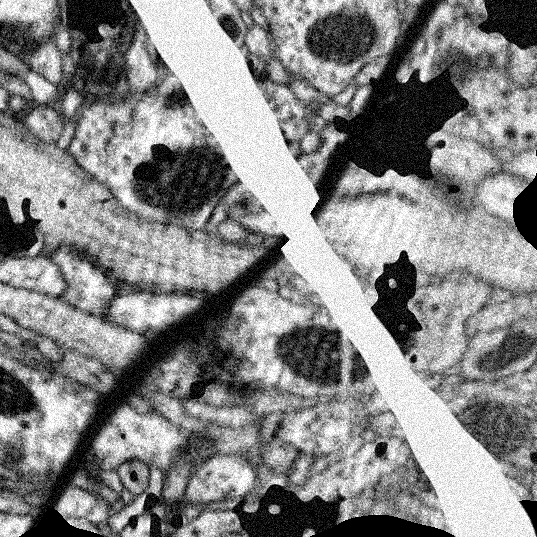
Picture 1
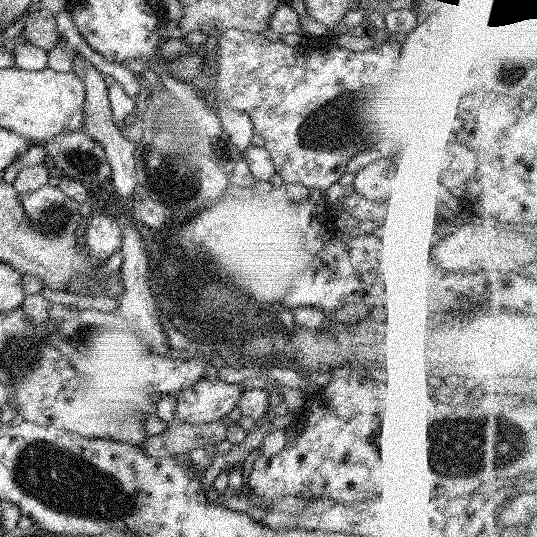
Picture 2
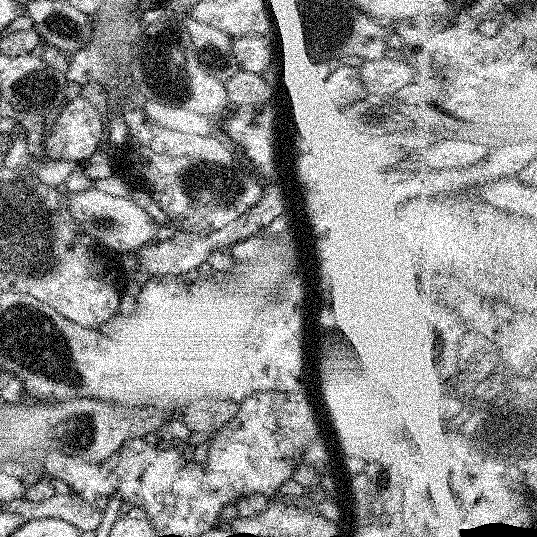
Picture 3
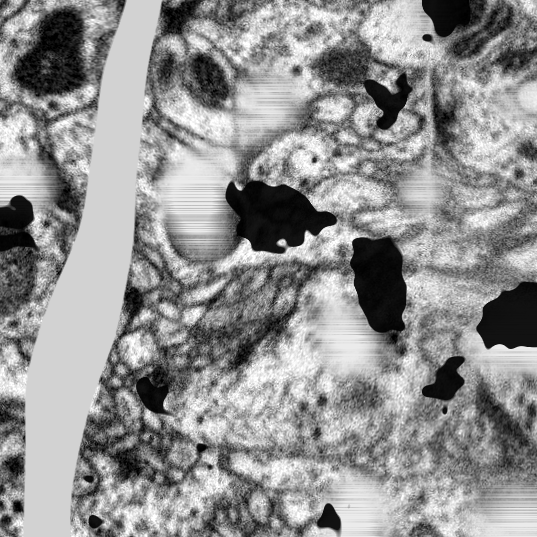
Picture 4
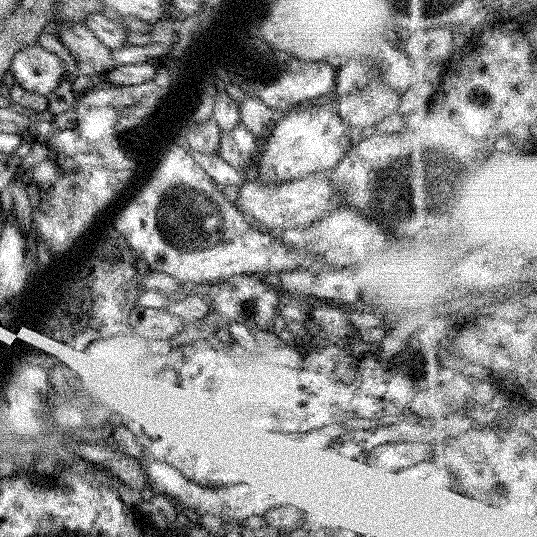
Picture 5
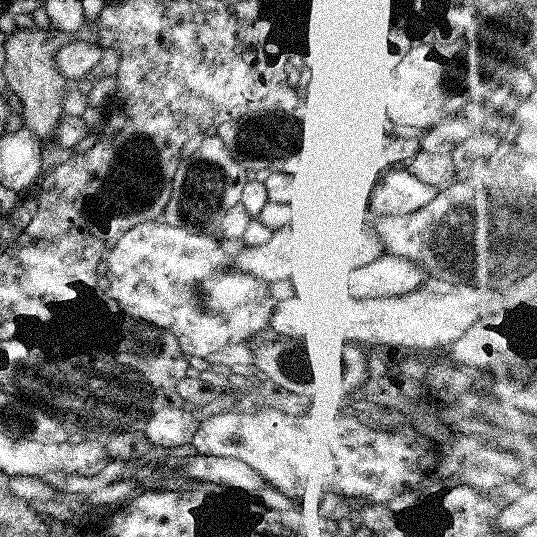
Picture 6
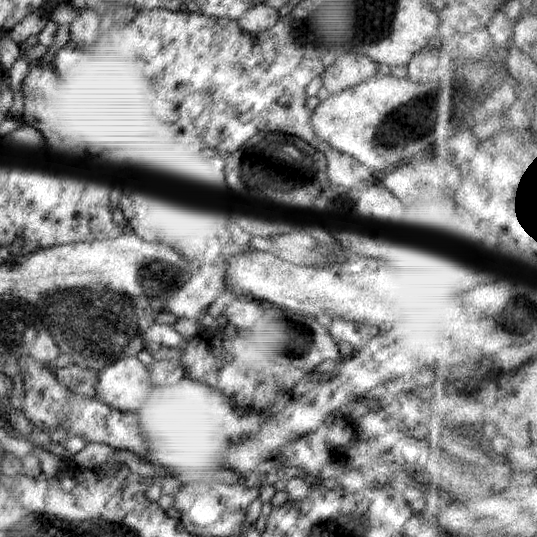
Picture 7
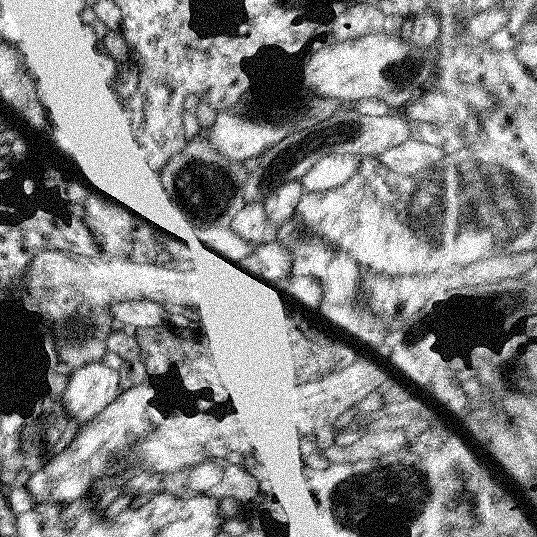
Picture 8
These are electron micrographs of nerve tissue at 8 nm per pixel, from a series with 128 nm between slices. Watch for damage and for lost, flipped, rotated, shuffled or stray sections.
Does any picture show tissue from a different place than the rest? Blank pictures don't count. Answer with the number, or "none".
none

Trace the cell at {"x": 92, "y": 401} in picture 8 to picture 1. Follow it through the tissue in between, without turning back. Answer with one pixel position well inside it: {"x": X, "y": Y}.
{"x": 165, "y": 314}

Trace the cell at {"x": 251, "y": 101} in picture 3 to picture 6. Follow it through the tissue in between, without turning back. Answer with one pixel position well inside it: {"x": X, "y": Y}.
{"x": 512, "y": 216}

